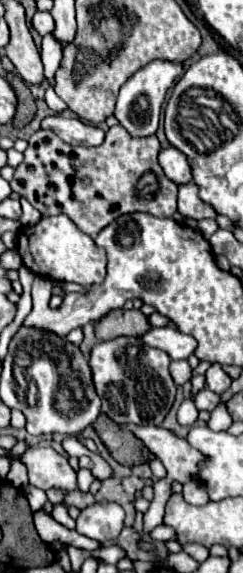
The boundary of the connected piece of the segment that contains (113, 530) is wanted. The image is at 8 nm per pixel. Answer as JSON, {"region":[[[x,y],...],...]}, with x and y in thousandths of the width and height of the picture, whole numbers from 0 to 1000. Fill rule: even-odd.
{"region":[[[395,878],[379,885],[337,888],[313,906],[313,927],[412,948],[477,941],[502,920],[510,920],[510,888],[486,878],[436,881]]]}

